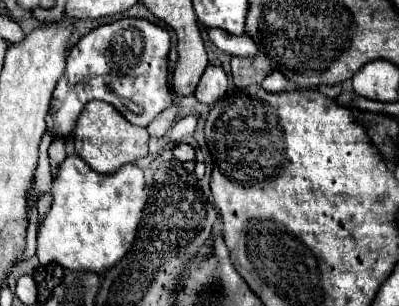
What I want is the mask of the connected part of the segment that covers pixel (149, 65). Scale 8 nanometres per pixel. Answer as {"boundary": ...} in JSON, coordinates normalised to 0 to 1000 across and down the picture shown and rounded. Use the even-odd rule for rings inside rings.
{"boundary":[[[298,62],[248,82],[243,95],[208,114],[178,154],[163,239],[143,265],[143,284],[133,297],[133,330],[118,376],[118,422],[128,428],[128,441],[178,441],[203,356],[233,324],[288,343],[288,356],[298,356],[298,369],[323,402],[368,415],[404,363],[429,350],[439,330],[439,304],[429,291],[424,154],[429,108],[368,62]],[[268,278],[283,291],[283,304],[268,297]],[[308,324],[343,337],[358,363],[323,363],[308,343]]]}

